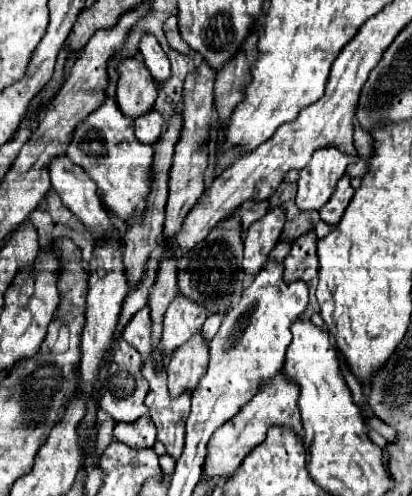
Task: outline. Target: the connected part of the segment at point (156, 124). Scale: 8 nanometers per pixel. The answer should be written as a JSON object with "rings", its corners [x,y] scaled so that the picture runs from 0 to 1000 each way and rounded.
{"rings":[[[367,222],[367,226],[328,238],[328,274],[347,290],[376,290],[396,254],[400,254],[396,234],[381,222]]]}

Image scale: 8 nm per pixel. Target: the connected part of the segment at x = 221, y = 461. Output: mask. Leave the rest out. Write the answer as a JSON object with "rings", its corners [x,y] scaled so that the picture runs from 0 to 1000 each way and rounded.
{"rings":[[[677,750],[677,762],[667,762],[667,770],[658,770],[658,778],[638,778],[638,786],[629,786],[629,794],[619,794],[619,802],[609,810],[600,810],[600,819],[590,819],[590,827],[561,843],[561,851],[546,851],[532,867],[522,867],[522,875],[512,879],[507,895],[502,895],[502,923],[493,935],[493,968],[512,968],[512,964],[561,964],[590,923],[638,891],[648,867],[658,859],[692,859],[716,867],[721,875],[735,875],[735,855],[726,843],[726,823],[721,823],[721,794],[726,786],[716,786],[711,770],[697,770],[697,762],[687,762],[687,750]]]}

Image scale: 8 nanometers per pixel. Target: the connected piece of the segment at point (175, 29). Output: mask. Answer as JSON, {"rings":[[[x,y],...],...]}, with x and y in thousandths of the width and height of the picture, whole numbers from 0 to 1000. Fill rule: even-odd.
{"rings":[[[415,32],[405,44],[400,44],[400,73],[405,73],[405,85],[420,101],[439,105],[439,109],[464,109],[464,97],[459,89],[439,77],[434,69],[434,52],[430,52],[430,32]]]}

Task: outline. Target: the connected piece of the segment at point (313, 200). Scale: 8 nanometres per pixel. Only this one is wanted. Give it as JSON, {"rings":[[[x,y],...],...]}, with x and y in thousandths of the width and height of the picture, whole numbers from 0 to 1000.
{"rings":[[[779,298],[726,347],[721,415],[726,423],[774,423],[808,391],[823,359],[837,355],[842,310],[818,298]]]}

